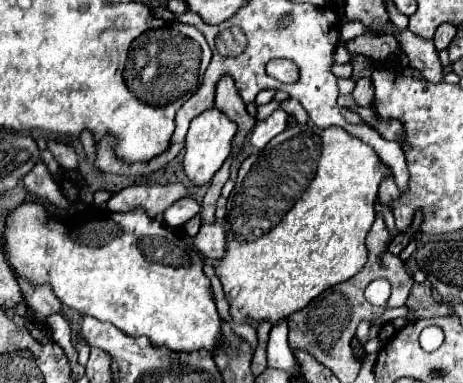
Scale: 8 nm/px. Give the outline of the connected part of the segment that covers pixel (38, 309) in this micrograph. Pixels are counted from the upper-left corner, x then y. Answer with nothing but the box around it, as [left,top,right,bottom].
[18,279,62,321]

